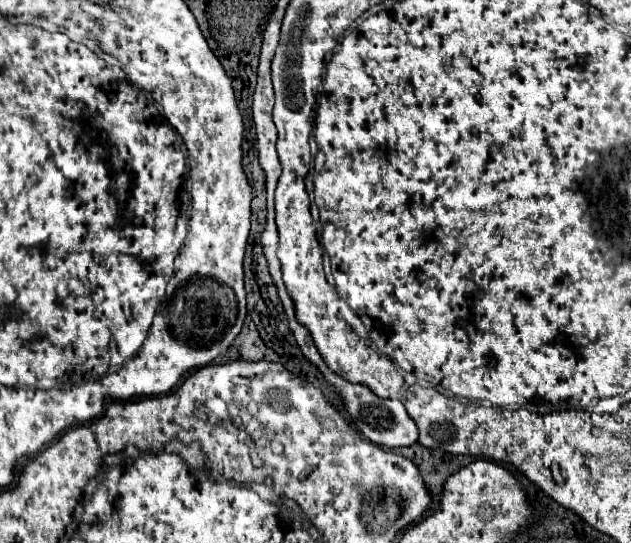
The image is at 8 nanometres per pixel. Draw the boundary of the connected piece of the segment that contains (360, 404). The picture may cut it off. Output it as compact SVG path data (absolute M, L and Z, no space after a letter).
M318 360L318 368L322 370L324 378L342 394L346 410L350 414L350 418L354 422L362 420L362 436L366 436L370 442L386 446L386 448L398 448L398 446L412 446L418 442L418 426L416 422L408 416L404 404L400 400L384 400L374 396L374 392L370 392L370 388L366 388L364 384L350 384L348 380L344 380L342 376L330 372L330 368L326 368L324 360Z

